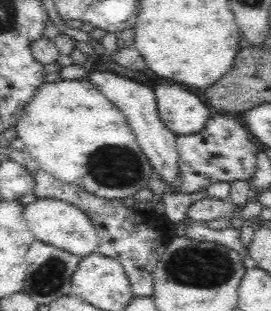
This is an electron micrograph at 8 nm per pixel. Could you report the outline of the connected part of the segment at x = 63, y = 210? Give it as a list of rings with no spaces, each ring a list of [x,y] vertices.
[[[38,198],[35,202],[24,205],[24,219],[37,240],[75,256],[87,256],[95,252],[99,244],[98,232],[89,217],[79,207],[65,201]]]

